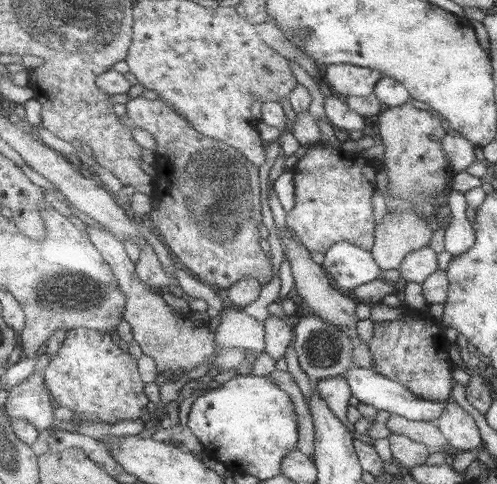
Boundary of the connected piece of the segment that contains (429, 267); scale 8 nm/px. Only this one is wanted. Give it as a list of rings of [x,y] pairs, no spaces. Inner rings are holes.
[[[432,247],[414,250],[406,256],[399,268],[401,282],[417,282],[420,285],[436,271],[438,271],[438,253]]]

